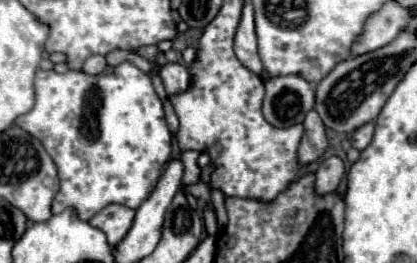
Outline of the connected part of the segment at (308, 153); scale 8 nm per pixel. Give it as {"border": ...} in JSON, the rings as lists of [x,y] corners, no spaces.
{"border":[[[309,111],[309,115],[303,121],[303,127],[305,127],[305,133],[297,149],[297,159],[301,167],[315,163],[327,149],[325,125],[321,123],[321,117],[317,115],[317,111]]]}

